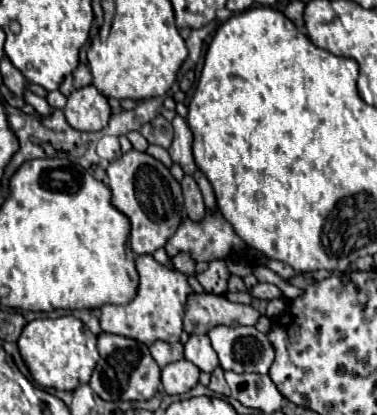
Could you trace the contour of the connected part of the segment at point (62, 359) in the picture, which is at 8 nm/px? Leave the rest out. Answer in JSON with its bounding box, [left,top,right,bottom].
[17,314,99,390]

